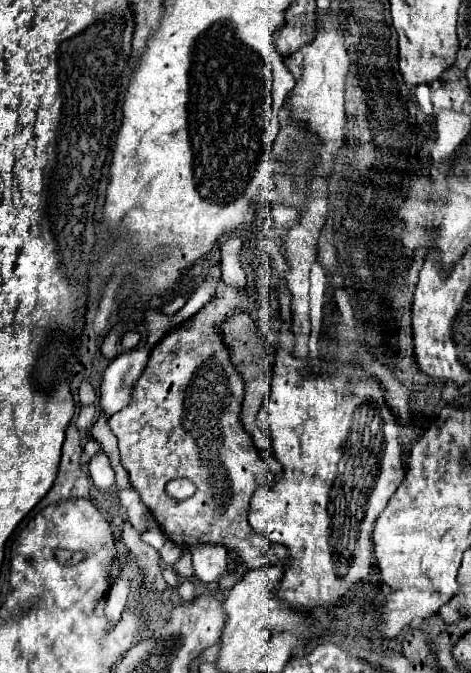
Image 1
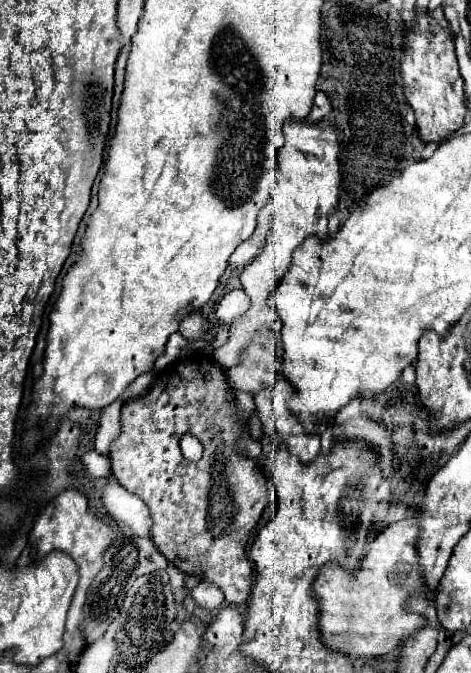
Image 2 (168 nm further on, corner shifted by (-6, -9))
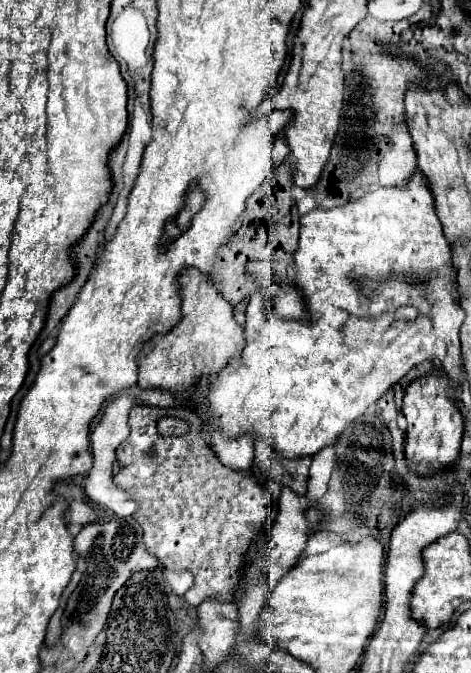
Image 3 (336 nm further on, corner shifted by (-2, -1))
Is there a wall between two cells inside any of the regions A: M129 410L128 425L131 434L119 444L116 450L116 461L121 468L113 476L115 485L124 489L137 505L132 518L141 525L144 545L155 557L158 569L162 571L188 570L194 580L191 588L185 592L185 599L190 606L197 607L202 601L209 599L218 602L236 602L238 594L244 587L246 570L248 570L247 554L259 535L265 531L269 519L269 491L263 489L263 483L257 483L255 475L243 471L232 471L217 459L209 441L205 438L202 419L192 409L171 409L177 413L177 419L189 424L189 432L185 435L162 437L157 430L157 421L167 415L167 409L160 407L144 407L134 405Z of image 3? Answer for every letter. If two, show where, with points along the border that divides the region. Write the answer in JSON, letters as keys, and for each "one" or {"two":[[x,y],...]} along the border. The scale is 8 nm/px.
{"A":"one"}

